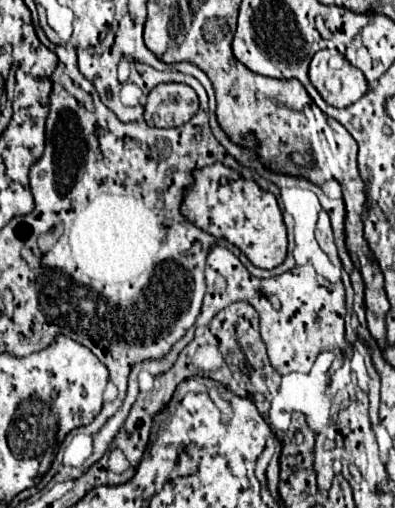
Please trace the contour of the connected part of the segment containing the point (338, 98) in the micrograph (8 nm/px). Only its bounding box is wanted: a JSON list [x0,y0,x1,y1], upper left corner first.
[310,51,366,107]

